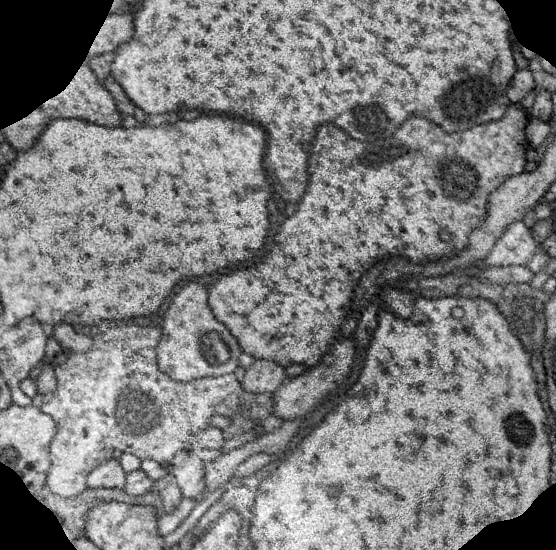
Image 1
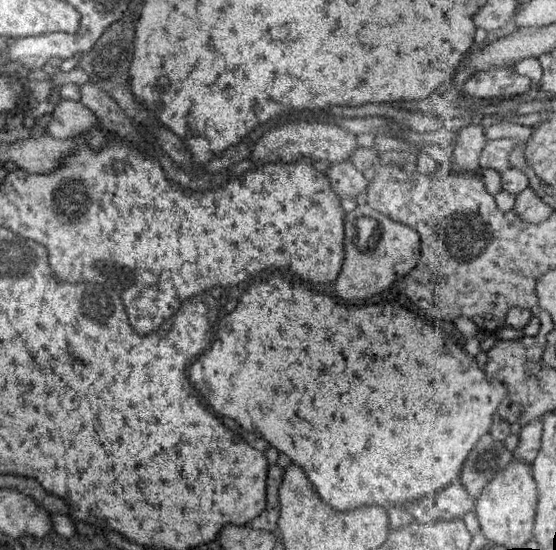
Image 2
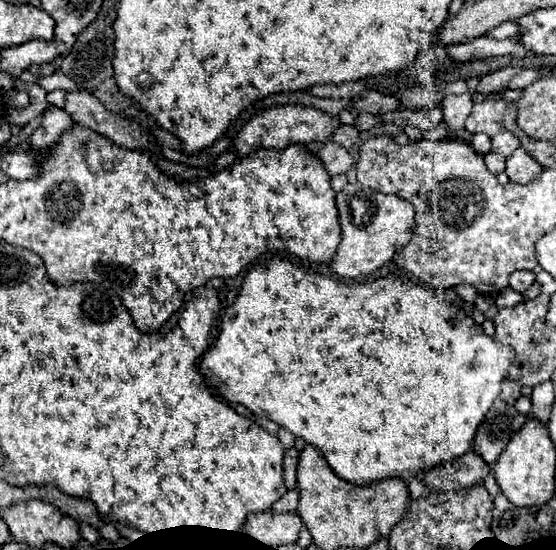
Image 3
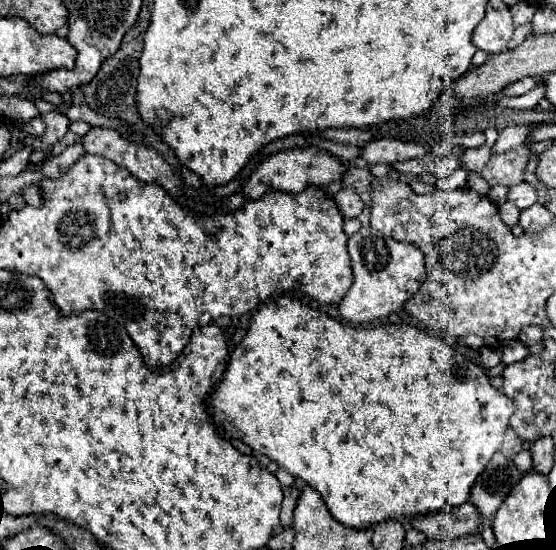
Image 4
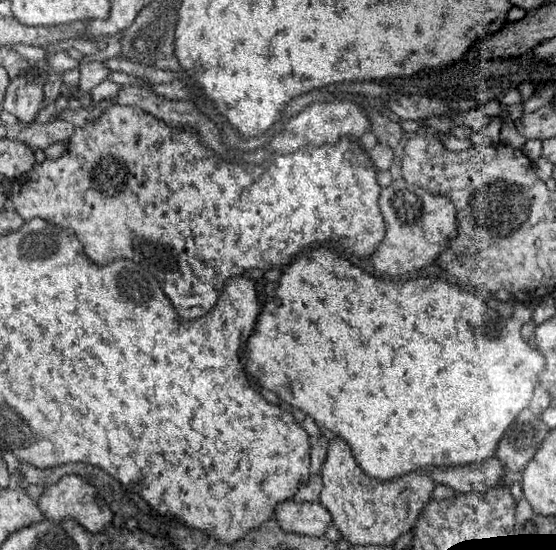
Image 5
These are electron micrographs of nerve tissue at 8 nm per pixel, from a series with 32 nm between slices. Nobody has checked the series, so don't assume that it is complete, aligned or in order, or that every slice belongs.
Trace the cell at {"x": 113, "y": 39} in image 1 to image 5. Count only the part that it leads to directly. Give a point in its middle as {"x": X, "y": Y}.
{"x": 310, "y": 519}

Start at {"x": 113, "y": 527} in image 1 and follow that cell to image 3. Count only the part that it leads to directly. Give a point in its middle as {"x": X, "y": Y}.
{"x": 541, "y": 113}

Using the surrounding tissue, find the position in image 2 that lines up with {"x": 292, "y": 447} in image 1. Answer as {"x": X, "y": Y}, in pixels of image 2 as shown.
{"x": 371, "y": 108}

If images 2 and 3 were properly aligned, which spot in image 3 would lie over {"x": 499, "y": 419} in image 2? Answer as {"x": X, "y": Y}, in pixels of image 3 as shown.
{"x": 510, "y": 383}

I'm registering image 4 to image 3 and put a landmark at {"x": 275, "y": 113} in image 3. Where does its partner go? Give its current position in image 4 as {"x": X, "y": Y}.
{"x": 293, "y": 154}

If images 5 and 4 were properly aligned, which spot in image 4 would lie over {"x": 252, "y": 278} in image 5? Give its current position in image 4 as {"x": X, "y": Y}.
{"x": 220, "y": 326}

